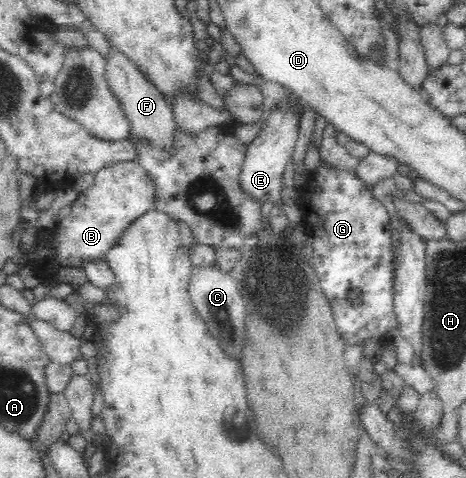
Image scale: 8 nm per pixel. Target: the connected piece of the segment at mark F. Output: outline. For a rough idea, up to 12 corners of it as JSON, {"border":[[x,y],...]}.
{"border":[[108,42],[104,77],[134,134],[169,146],[169,97]]}

